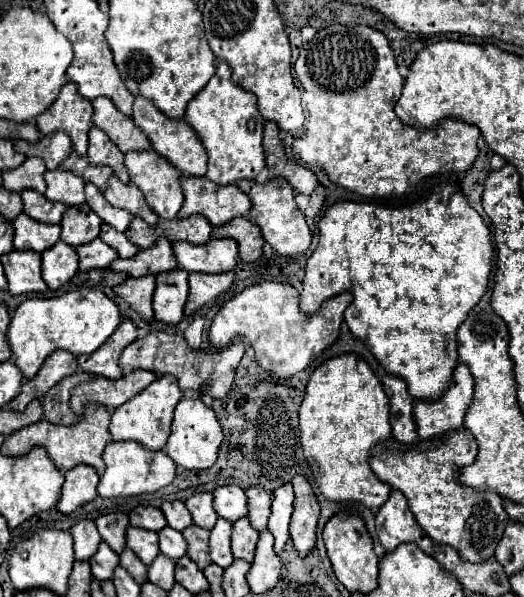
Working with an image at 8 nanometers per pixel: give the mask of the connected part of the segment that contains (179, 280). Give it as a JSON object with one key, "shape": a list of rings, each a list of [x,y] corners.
{"shape":[[[174,269],[160,273],[156,277],[154,289],[154,317],[156,321],[176,325],[184,317],[184,305],[188,297],[188,273],[184,269]]]}

